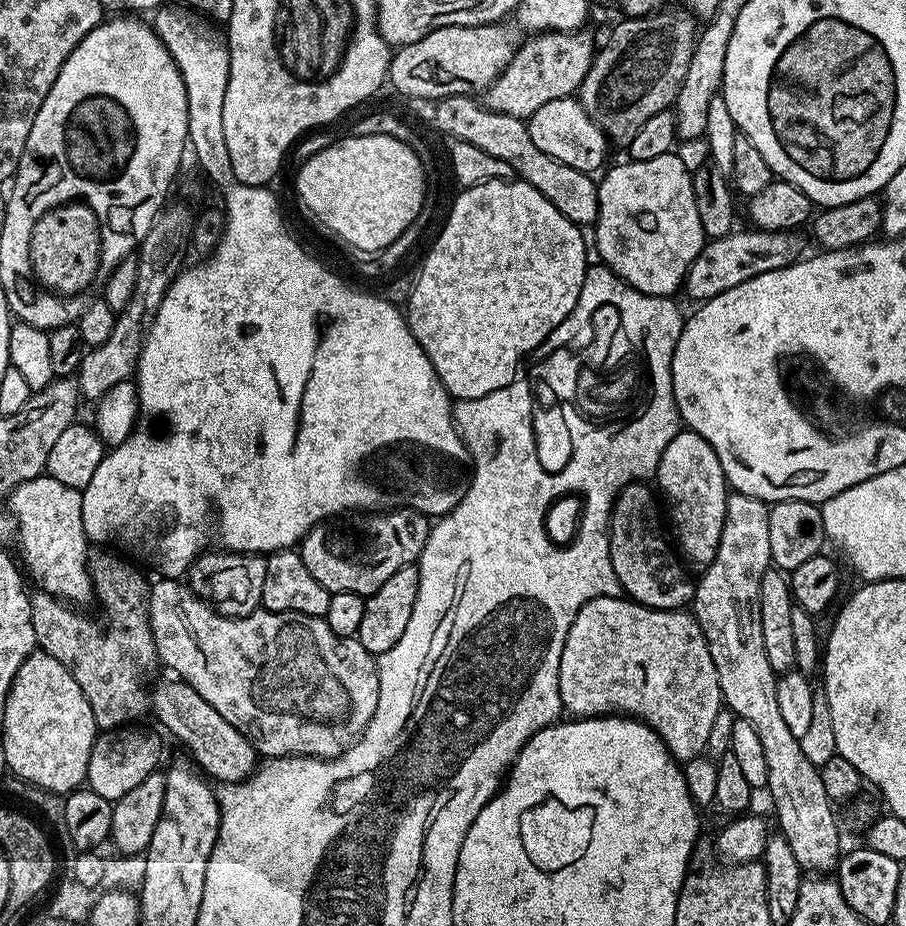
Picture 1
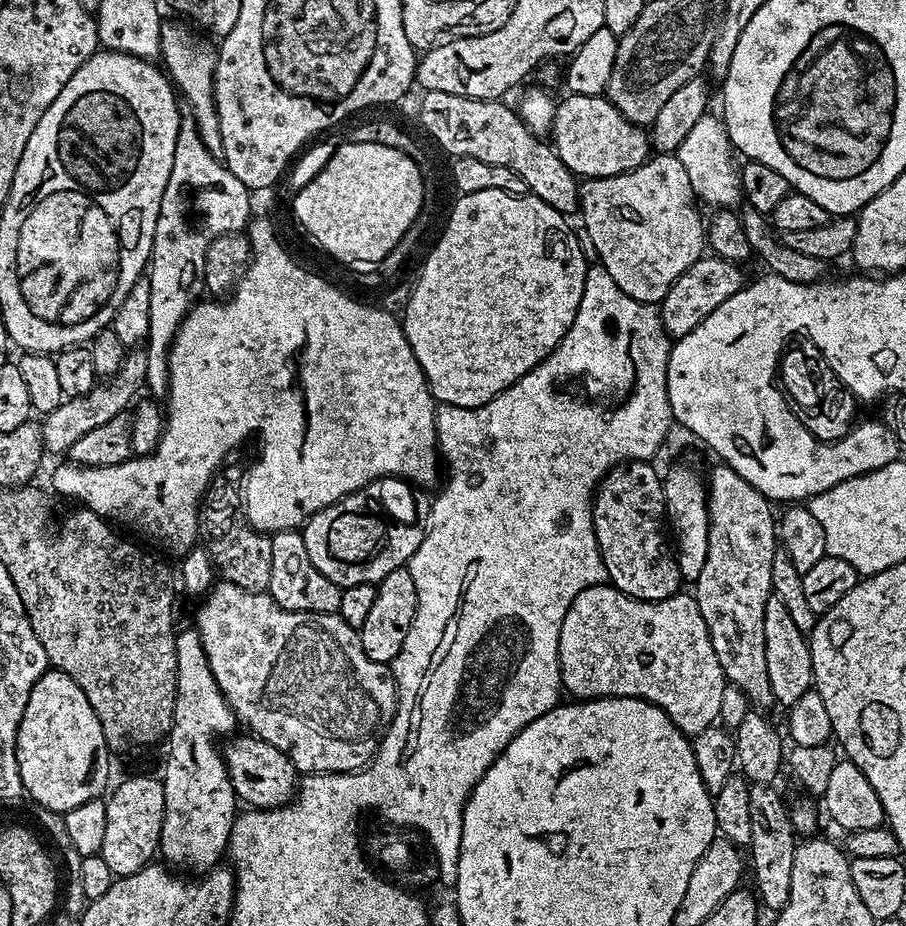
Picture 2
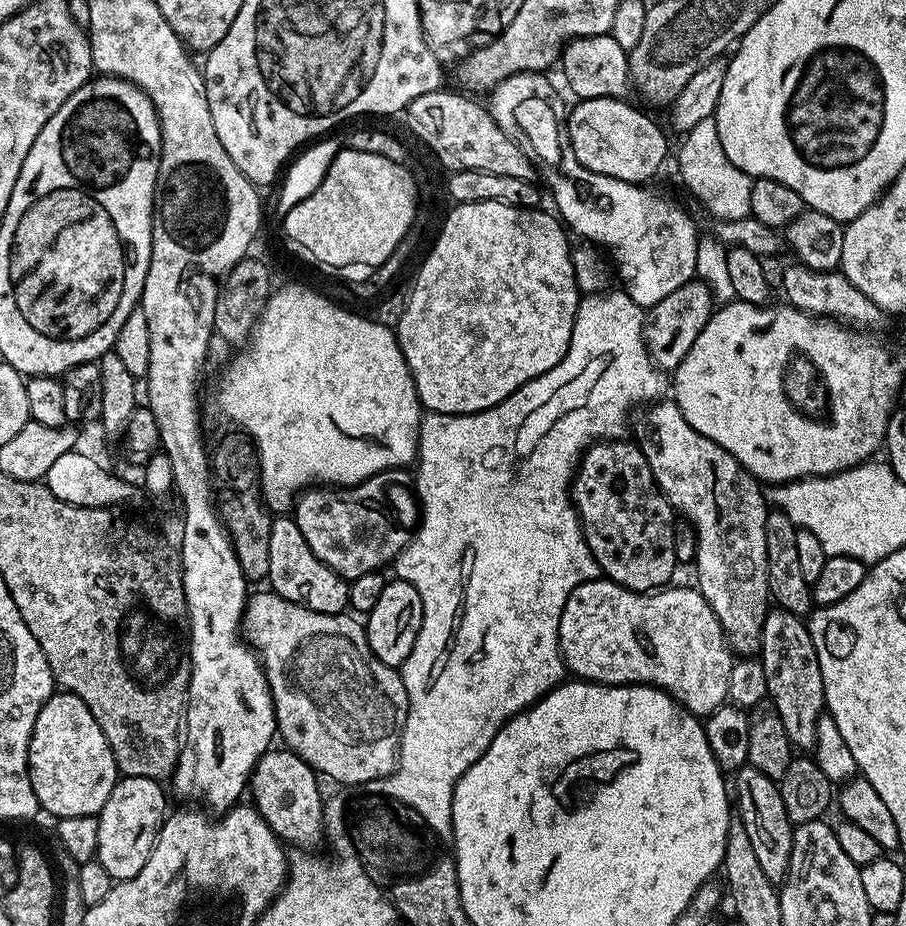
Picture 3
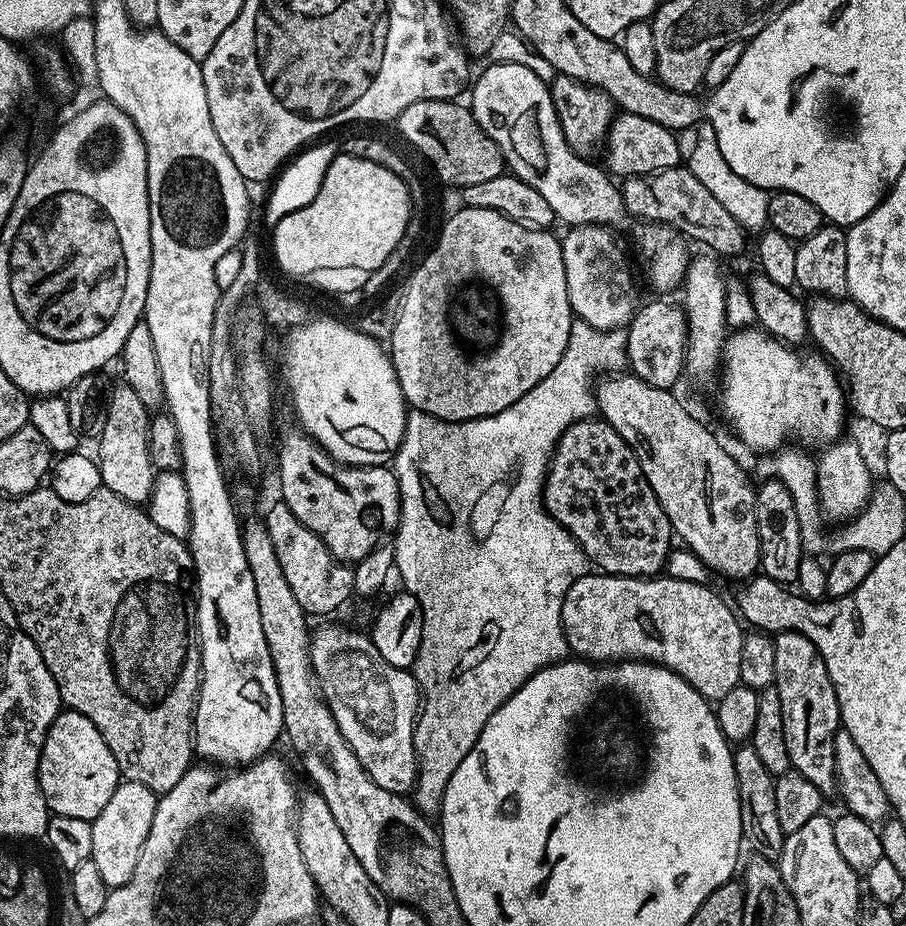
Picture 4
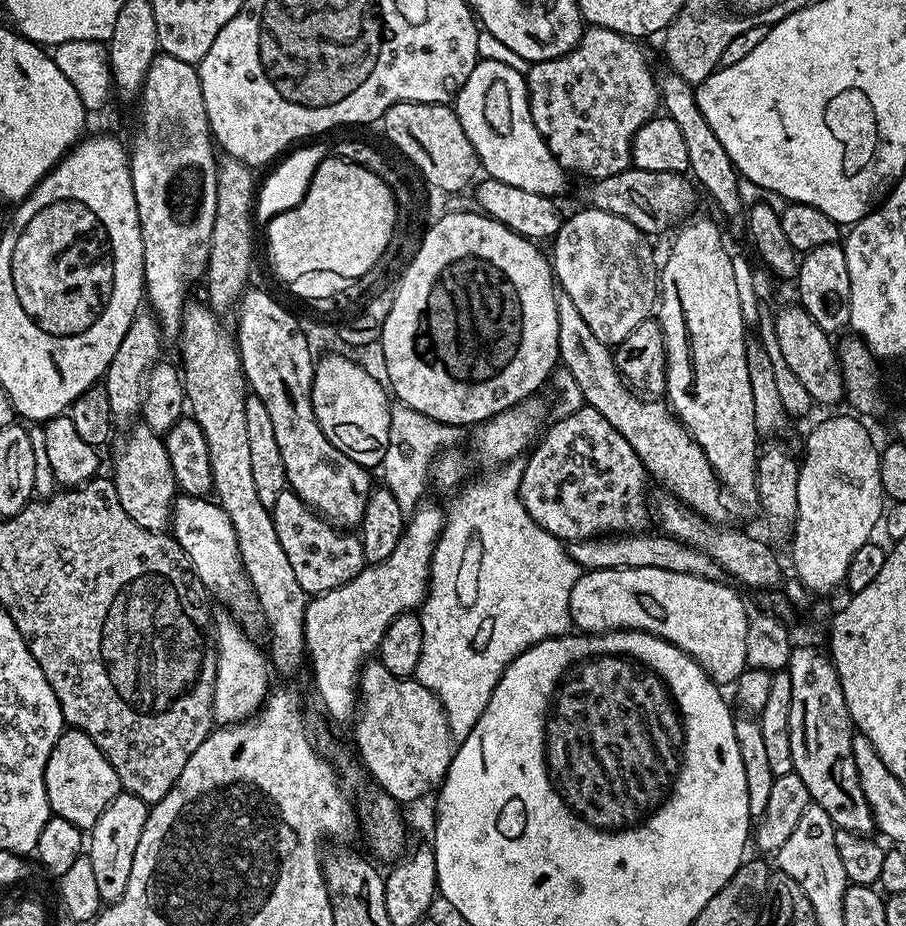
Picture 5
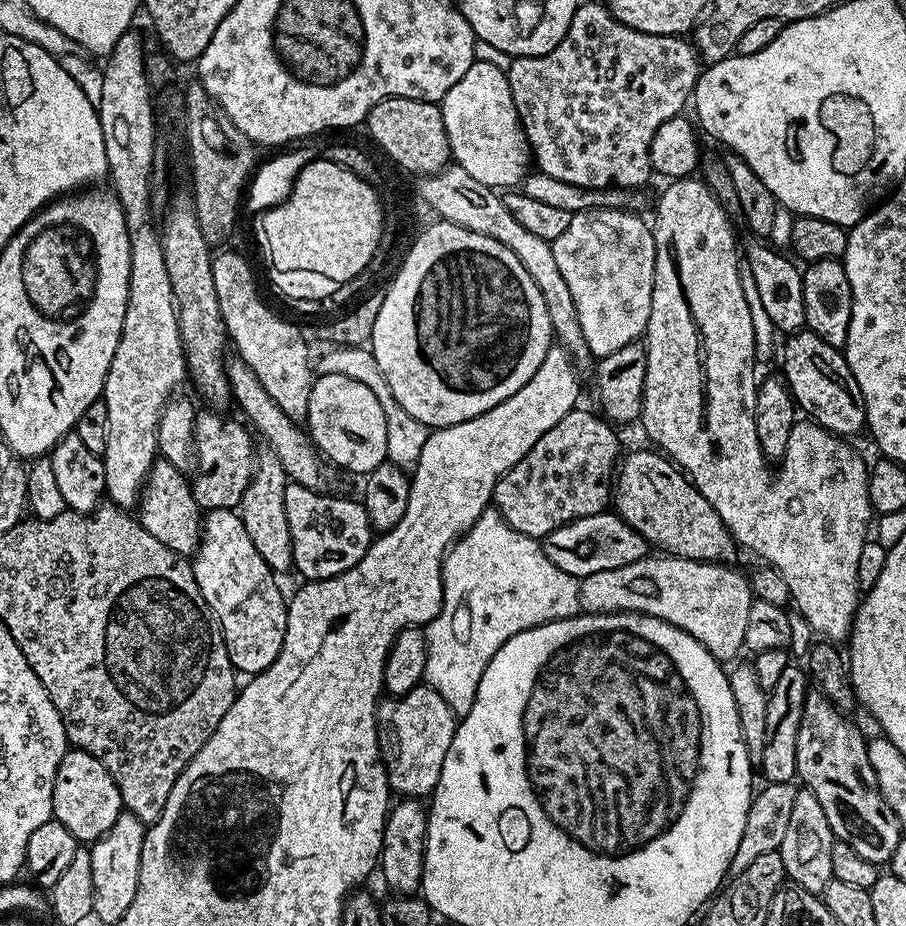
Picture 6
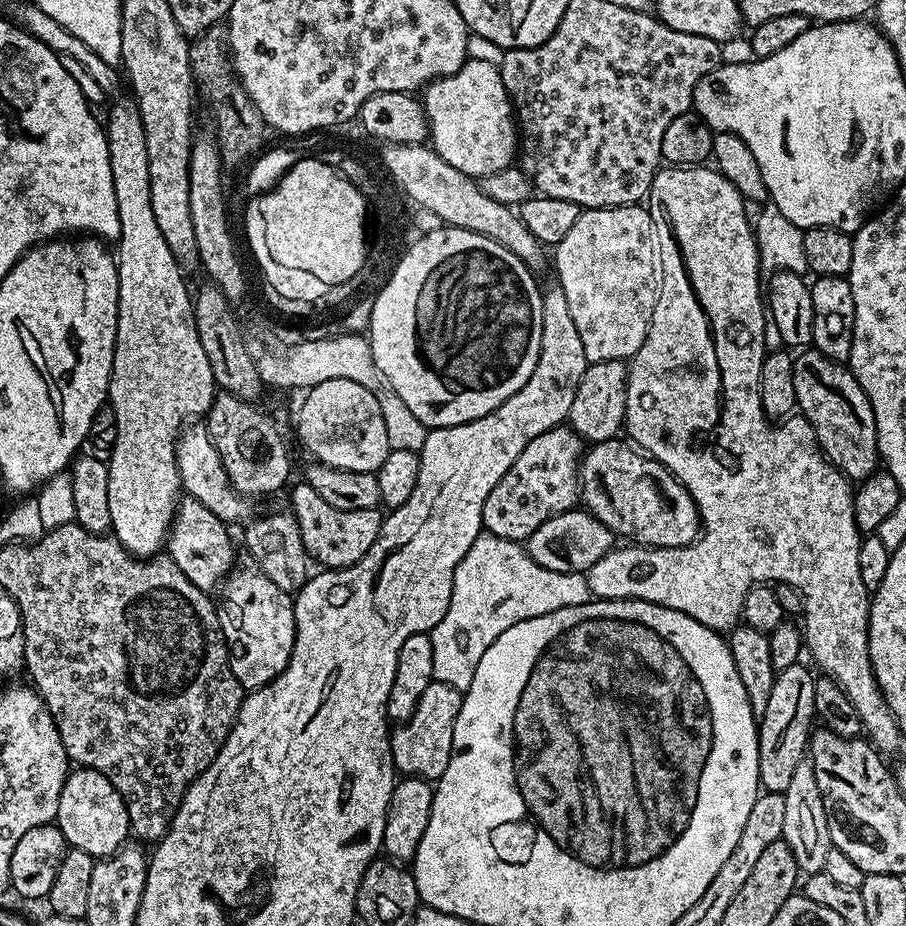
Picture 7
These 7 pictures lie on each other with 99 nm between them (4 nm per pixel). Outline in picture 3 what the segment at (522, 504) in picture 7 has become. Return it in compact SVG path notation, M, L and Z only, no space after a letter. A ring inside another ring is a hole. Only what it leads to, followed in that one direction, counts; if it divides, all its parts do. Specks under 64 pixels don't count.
M613 438L588 445L584 449L584 455L580 457L579 464L576 465L576 475L572 478L570 491L572 493L572 503L575 504L576 512L580 515L580 527L584 529L586 542L598 562L601 573L607 579L613 580L615 584L620 584L623 588L629 588L631 592L655 592L673 583L672 575L675 574L676 568L678 569L678 561L676 559L677 521L675 519L672 520L674 510L668 505L668 499L660 492L660 487L656 485L656 479L650 470L650 462L646 462L639 444L628 438Z

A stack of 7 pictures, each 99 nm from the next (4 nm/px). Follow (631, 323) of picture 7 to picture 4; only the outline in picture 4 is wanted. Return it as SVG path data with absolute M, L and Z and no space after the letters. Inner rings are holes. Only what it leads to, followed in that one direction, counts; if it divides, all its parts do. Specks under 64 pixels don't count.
M578 224L567 229L568 233L562 236L560 245L562 246L562 266L566 266L566 294L570 298L570 306L573 313L583 323L590 324L597 328L600 332L608 332L612 328L624 328L628 321L632 319L632 315L636 313L638 301L636 301L636 276L632 273L632 264L628 261L628 256L624 253L624 248L620 245L620 240L615 236L611 227L602 224Z

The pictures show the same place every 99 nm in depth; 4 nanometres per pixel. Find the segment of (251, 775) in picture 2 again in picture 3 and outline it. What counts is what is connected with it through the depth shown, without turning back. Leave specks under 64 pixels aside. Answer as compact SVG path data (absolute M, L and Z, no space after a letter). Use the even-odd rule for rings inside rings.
M276 746L264 752L256 769L252 771L250 796L252 792L254 807L260 811L261 818L276 831L281 841L294 844L298 850L315 849L315 844L326 836L326 800L320 797L320 784L316 780L319 779L312 767L287 746Z

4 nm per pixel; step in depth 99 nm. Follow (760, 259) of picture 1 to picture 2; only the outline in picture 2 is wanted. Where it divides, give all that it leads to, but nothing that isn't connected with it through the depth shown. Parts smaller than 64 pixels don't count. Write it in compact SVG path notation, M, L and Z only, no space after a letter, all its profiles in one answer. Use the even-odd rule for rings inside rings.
M713 254L701 255L699 260L670 286L666 298L660 301L660 321L664 324L664 329L668 332L669 337L679 338L690 334L698 322L706 320L726 298L730 298L738 289L744 287L746 277L744 277L743 267L734 261L728 261L724 257Z

